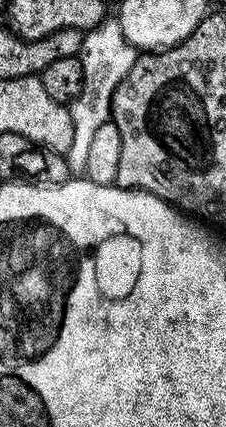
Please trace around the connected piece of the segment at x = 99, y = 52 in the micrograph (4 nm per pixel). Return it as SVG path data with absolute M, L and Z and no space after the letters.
M106 19L102 24L87 32L82 39L80 60L84 67L84 83L76 100L68 108L72 115L72 147L65 153L71 174L85 174L88 167L88 154L94 133L110 120L110 104L116 87L132 71L136 60L136 50L124 39L124 31L116 19Z

